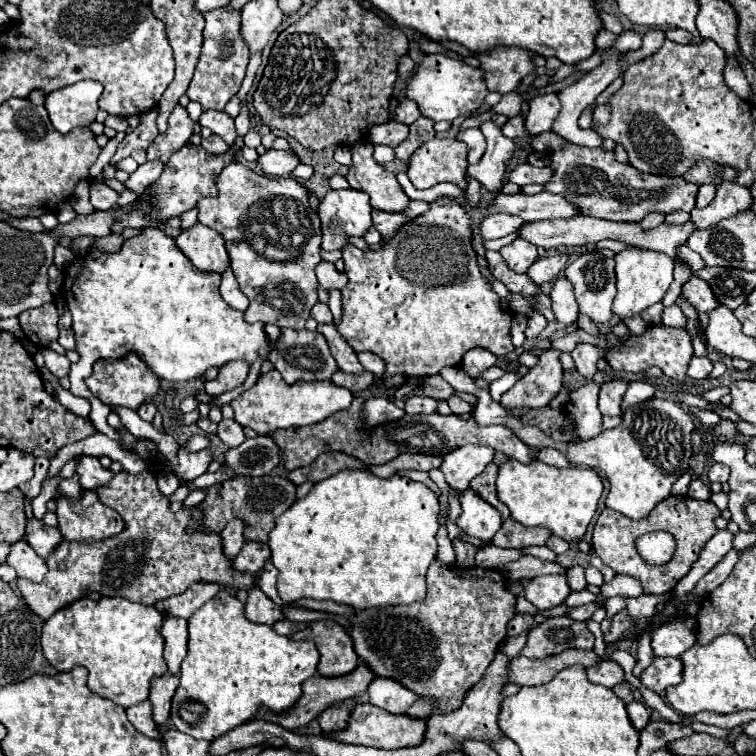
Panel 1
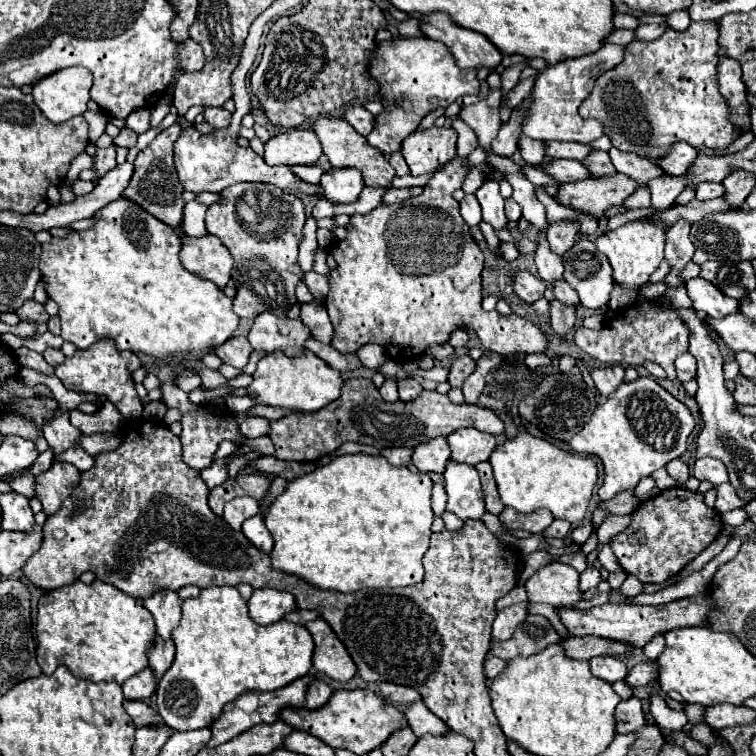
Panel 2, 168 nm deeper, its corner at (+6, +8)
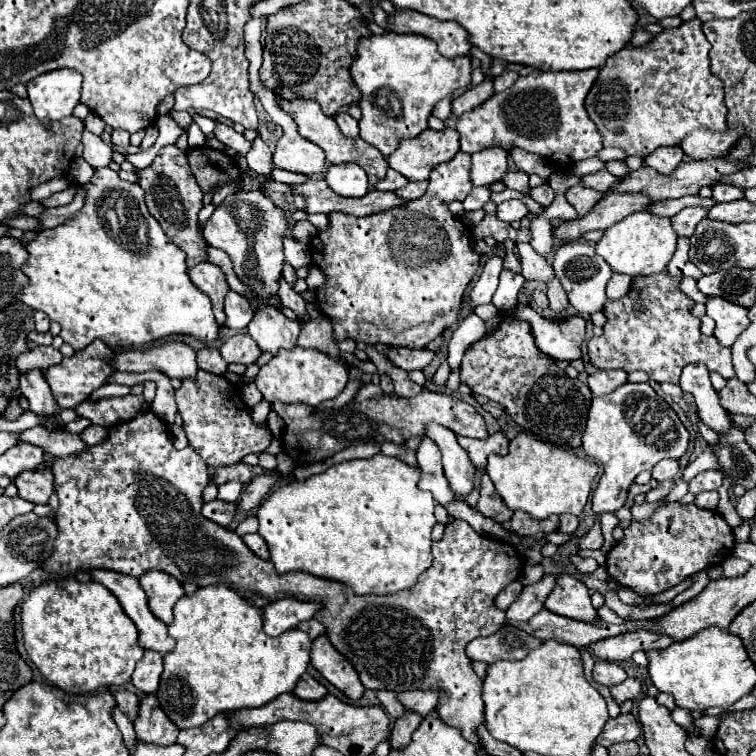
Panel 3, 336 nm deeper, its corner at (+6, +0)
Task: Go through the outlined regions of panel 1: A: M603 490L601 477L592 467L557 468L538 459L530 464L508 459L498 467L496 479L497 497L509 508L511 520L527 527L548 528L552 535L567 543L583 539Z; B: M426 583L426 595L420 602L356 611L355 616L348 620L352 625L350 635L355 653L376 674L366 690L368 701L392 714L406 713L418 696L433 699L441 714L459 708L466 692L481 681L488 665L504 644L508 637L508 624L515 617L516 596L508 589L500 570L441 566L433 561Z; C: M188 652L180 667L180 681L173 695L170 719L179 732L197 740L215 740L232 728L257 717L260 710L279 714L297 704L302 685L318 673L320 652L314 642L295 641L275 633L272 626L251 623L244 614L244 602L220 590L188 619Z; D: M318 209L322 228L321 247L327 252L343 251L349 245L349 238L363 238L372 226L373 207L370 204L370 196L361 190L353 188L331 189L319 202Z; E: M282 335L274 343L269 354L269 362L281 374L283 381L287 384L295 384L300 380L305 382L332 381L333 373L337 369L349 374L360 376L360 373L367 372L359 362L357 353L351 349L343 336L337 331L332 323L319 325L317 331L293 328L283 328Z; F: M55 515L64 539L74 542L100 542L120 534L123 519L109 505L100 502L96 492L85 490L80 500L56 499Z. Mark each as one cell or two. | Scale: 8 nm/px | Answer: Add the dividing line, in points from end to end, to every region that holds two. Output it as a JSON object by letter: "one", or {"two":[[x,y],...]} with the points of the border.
{"A":"one","B":{"two":[[376,677],[386,676],[396,679],[418,695]]},"C":"one","D":"one","E":{"two":[[317,331],[325,338],[330,353],[339,368]]},"F":"one"}

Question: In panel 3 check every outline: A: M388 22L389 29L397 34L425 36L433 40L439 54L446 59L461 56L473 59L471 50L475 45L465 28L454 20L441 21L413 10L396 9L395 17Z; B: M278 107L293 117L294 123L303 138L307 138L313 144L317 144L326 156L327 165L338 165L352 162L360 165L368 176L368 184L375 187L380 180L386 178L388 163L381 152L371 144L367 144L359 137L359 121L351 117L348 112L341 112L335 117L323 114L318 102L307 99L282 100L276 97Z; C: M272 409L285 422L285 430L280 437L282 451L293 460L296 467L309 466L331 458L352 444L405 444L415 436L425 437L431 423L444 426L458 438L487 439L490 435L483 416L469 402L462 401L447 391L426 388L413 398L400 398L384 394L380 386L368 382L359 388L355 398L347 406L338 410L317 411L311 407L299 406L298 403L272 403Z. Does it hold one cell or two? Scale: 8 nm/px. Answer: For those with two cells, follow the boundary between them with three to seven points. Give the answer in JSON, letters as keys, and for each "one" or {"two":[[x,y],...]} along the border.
{"A":"one","B":{"two":[[334,117],[334,121],[345,135],[350,138],[358,137]]},"C":"one"}

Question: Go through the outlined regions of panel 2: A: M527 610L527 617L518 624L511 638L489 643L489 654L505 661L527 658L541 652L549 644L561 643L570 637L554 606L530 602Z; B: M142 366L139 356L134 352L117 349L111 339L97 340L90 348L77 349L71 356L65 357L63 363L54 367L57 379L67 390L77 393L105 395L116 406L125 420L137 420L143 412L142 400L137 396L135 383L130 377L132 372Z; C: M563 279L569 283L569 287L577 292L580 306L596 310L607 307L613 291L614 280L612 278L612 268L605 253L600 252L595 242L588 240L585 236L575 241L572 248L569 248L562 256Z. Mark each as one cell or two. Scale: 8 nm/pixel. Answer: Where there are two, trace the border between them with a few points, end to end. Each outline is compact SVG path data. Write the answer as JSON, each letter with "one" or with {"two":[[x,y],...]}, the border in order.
{"A":{"two":[[528,615],[530,613],[543,615],[562,640]]},"B":"one","C":"one"}

